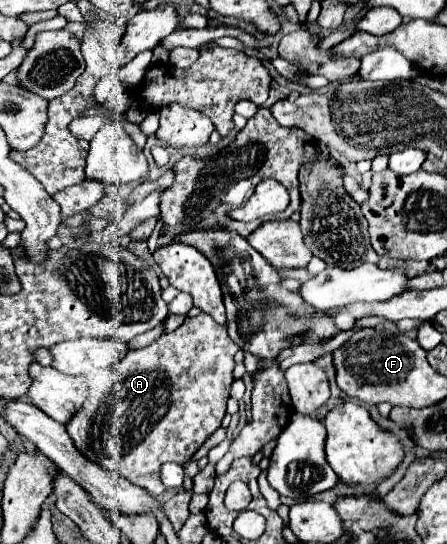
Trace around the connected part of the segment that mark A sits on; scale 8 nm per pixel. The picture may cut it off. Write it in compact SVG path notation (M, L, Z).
M198 314L186 317L178 330L162 334L150 346L134 350L116 364L116 384L104 402L98 402L98 408L94 408L94 402L84 402L84 406L66 424L74 446L84 458L98 464L100 468L120 474L132 484L148 490L152 496L160 496L166 490L166 486L160 482L160 466L164 462L176 462L180 466L186 464L202 446L202 442L222 426L230 384L234 380L234 354L238 350L240 348L228 336L226 326L214 322L212 316Z

